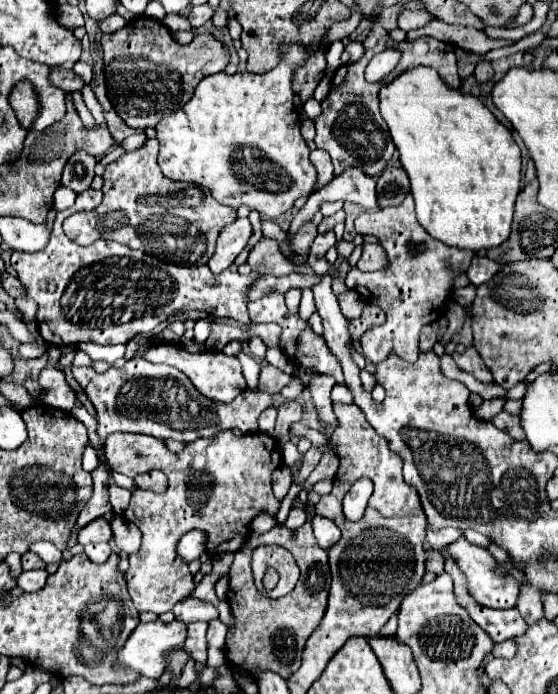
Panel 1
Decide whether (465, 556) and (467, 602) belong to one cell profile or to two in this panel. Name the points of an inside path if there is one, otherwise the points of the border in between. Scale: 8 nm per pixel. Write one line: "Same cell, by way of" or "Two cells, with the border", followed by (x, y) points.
Two cells, with the border (446, 553), (455, 559), (458, 567), (467, 577), (470, 595), (480, 605), (492, 609), (513, 609), (516, 607)

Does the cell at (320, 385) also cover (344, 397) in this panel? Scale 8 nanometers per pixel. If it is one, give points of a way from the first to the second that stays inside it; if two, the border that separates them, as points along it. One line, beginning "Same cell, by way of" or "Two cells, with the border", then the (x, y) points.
Two cells, with the border (333, 404), (330, 397), (332, 394), (332, 389), (334, 388), (334, 385), (337, 382)

